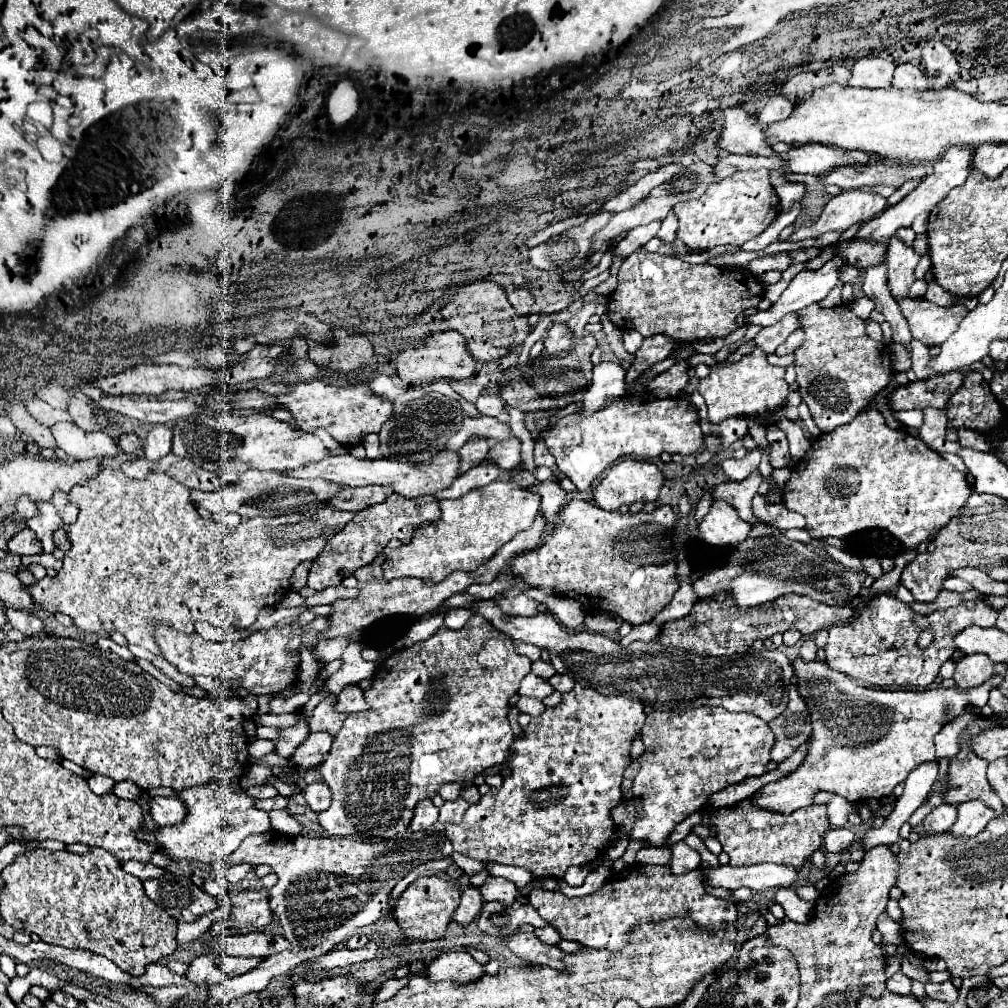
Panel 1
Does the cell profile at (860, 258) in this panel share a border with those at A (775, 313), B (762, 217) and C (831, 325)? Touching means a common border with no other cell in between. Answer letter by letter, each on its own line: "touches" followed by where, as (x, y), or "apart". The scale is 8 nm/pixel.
A: touches (843, 257)
B: apart
C: apart

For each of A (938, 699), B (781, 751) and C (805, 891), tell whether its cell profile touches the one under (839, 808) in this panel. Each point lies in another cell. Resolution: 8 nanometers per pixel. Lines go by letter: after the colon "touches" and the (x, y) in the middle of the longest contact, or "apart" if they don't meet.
A: touches (836, 795)
B: apart
C: apart

